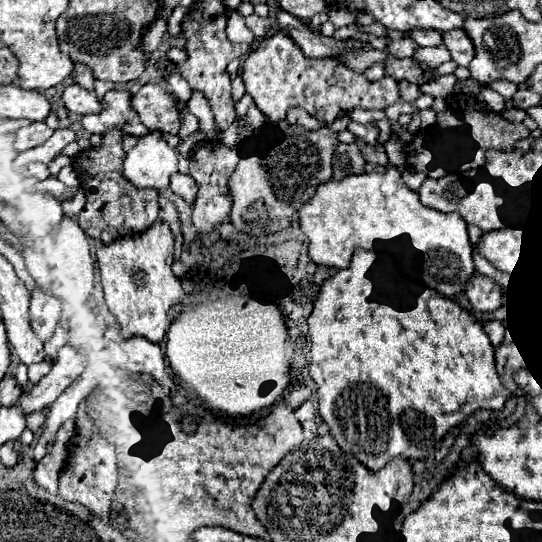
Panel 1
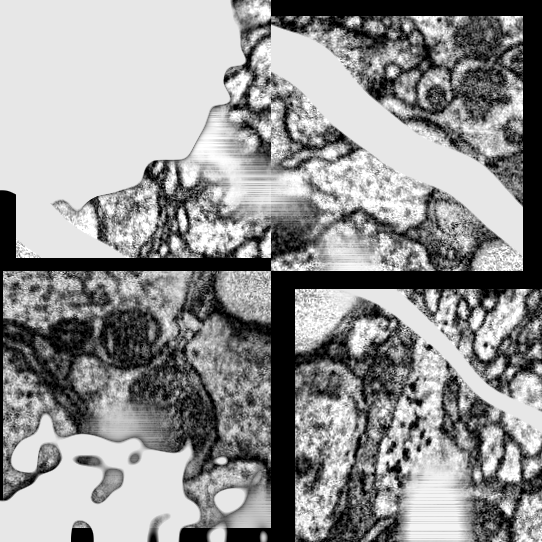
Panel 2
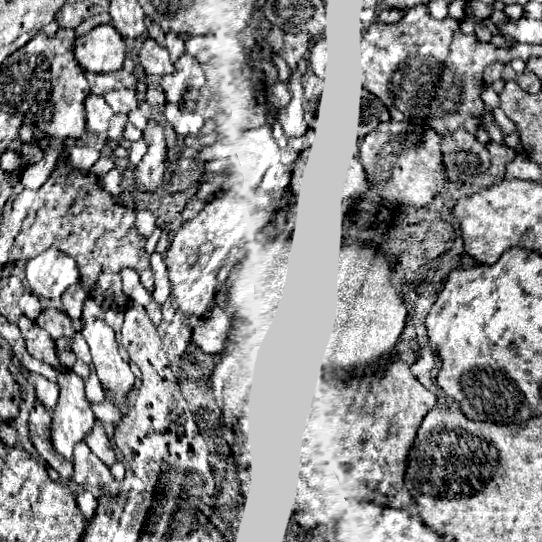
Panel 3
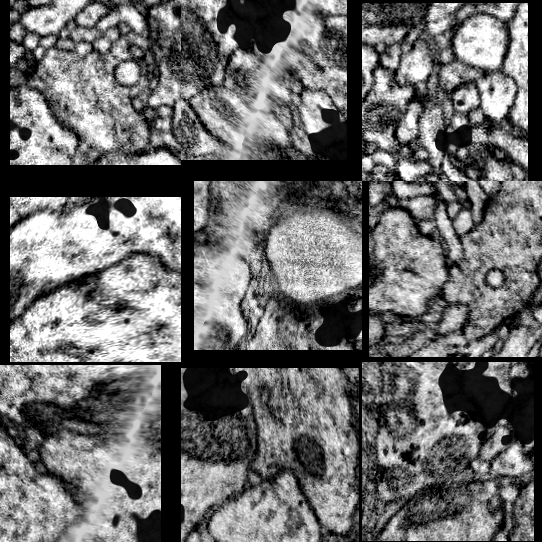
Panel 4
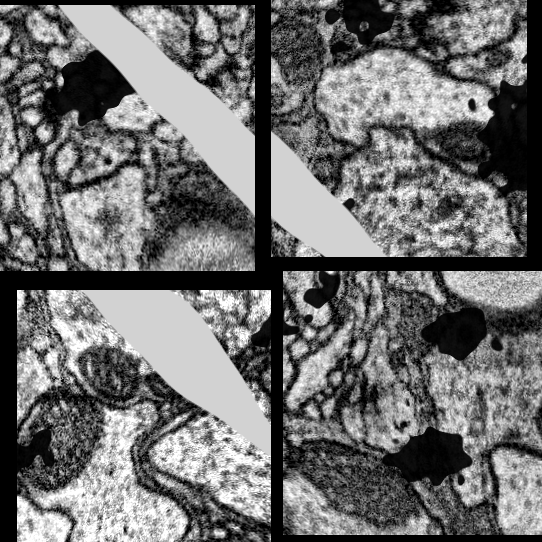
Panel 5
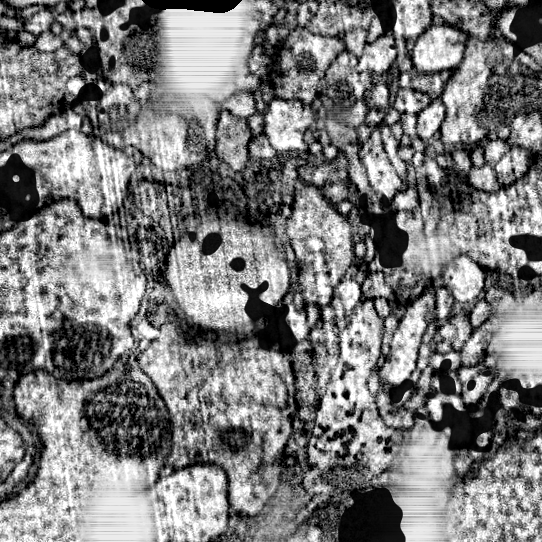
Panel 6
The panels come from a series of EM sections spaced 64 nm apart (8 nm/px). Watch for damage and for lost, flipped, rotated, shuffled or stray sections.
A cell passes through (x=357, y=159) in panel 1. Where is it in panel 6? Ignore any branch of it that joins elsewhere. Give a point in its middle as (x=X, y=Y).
(x=119, y=109)

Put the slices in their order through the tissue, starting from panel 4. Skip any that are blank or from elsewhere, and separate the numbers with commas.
4, 3, 6, 2, 5, 1

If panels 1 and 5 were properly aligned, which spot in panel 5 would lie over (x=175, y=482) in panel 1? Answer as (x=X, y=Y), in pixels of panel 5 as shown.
(x=464, y=406)

